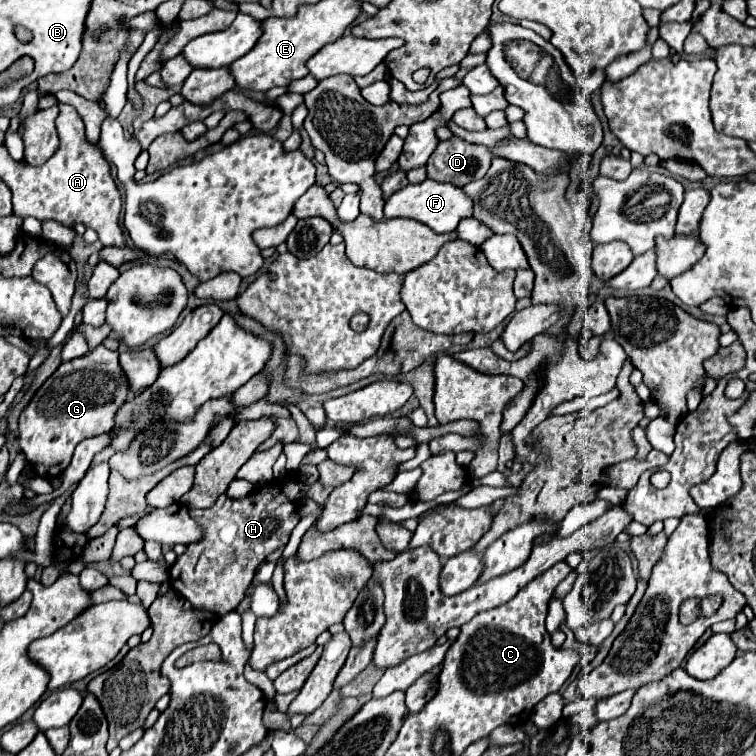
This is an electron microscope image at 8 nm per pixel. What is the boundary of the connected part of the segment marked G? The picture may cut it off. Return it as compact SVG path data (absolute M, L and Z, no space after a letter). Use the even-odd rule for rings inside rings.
M98 345L82 357L60 363L60 367L34 393L18 419L22 449L36 475L44 479L60 477L70 465L74 447L80 441L102 435L114 427L114 413L124 403L126 393L128 381L118 365L118 351Z

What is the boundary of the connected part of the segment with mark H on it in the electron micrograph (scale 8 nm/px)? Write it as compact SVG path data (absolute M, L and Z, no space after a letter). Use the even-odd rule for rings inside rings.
M280 481L258 487L246 499L234 501L220 495L208 509L192 509L192 519L202 529L202 539L188 545L188 549L170 567L170 587L192 603L194 609L208 609L224 615L244 599L252 575L272 551L284 547L296 523L296 503L284 497Z

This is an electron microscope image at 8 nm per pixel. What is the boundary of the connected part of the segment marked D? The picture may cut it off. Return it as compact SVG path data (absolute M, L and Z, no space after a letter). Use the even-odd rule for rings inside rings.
M460 137L440 141L432 157L428 159L428 177L434 181L446 181L456 187L464 187L486 175L490 169L492 153L484 145L472 145Z

